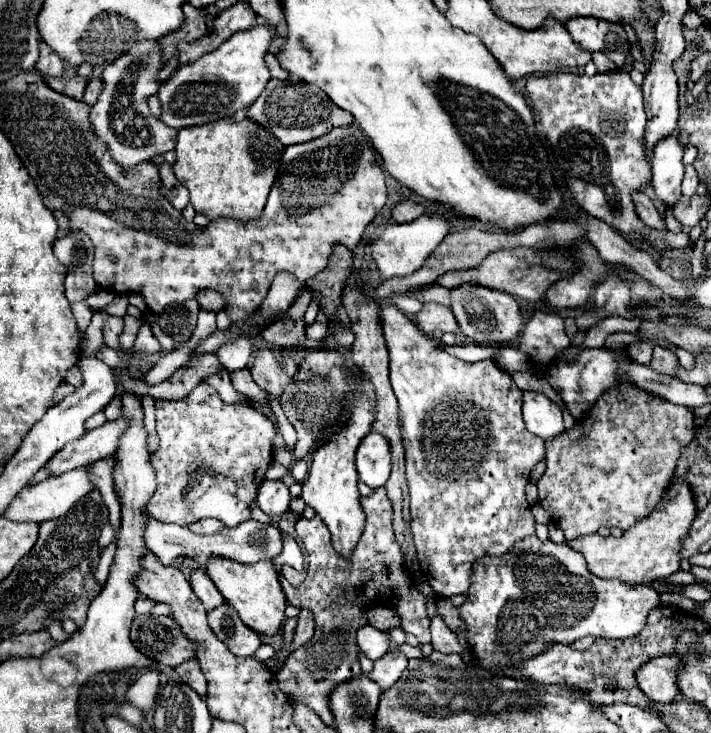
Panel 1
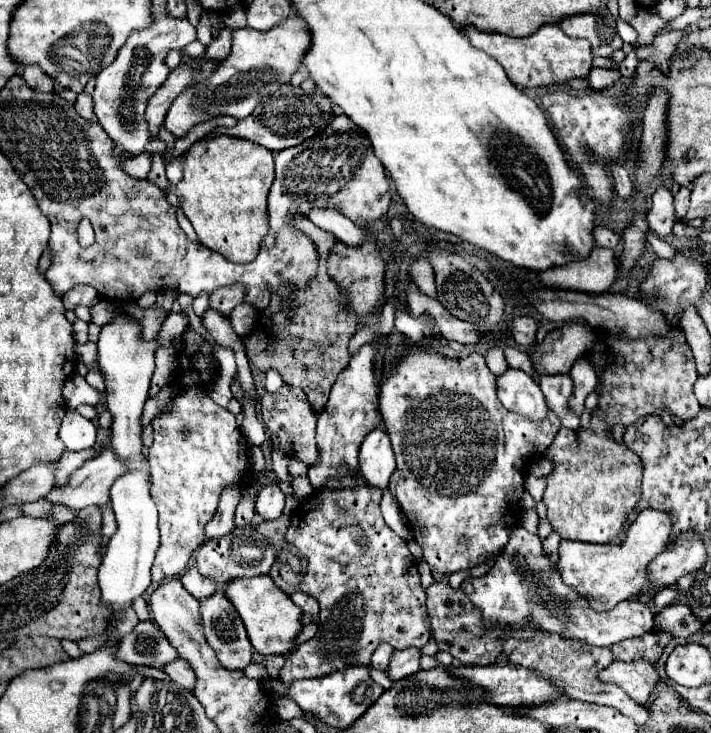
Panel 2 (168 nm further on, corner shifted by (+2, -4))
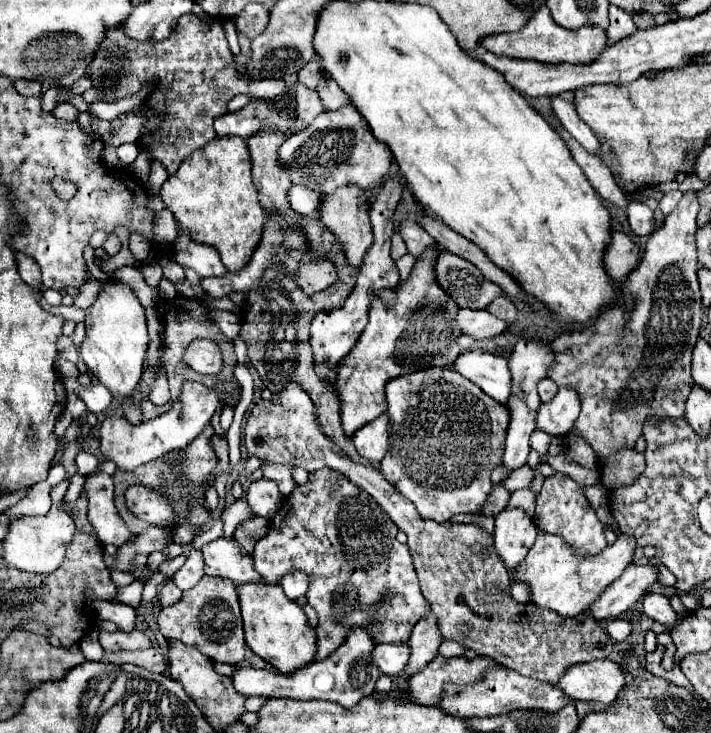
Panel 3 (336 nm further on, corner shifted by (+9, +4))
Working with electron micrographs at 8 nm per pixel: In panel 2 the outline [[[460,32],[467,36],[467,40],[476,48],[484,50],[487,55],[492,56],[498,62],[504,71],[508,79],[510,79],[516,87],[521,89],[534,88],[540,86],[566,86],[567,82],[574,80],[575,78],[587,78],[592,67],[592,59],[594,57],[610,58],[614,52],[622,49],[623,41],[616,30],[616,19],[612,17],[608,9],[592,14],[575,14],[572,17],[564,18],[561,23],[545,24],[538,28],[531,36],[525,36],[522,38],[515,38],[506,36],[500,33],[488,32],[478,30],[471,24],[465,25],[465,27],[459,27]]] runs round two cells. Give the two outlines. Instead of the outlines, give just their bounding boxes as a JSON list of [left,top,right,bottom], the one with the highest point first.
[[559,9,623,58],[459,23,593,89]]

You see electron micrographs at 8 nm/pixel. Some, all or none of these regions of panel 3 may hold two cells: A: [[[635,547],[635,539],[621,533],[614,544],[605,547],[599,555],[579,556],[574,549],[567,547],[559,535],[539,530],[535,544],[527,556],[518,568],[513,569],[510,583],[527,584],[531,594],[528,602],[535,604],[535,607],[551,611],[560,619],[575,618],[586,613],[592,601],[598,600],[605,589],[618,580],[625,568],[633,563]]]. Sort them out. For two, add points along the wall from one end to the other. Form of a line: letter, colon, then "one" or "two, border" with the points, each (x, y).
A: one

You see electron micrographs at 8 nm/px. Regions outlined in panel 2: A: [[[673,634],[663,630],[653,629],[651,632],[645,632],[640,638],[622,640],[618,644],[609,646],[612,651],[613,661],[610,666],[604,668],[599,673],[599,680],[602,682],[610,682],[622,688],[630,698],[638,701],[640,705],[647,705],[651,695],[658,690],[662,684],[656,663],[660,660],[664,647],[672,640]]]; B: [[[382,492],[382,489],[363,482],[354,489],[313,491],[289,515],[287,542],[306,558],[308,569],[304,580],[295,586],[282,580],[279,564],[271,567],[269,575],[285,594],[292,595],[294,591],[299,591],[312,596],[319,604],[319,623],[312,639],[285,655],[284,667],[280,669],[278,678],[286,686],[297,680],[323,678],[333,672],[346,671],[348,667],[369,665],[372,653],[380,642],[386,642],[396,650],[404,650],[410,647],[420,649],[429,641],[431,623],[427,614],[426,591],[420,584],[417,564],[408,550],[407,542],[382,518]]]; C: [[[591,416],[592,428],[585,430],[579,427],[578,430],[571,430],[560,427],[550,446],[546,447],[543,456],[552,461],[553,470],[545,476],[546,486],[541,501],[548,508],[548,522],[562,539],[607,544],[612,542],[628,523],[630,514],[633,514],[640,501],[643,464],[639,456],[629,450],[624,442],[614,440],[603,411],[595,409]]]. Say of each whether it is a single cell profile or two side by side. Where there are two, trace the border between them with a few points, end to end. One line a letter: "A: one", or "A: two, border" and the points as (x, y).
A: two, border (613, 661), (629, 661), (634, 658), (642, 658), (650, 660), (655, 664)
B: one
C: one

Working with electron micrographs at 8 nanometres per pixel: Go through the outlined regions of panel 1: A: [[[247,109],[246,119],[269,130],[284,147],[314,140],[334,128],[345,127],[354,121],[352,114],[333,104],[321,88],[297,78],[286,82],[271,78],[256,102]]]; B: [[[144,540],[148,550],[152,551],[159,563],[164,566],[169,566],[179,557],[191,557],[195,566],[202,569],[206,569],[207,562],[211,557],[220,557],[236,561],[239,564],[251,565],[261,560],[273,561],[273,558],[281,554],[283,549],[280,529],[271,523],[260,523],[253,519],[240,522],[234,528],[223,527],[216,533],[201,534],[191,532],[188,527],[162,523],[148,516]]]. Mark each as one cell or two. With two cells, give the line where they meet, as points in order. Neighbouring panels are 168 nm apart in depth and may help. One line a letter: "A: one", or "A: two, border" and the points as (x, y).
A: one
B: one

